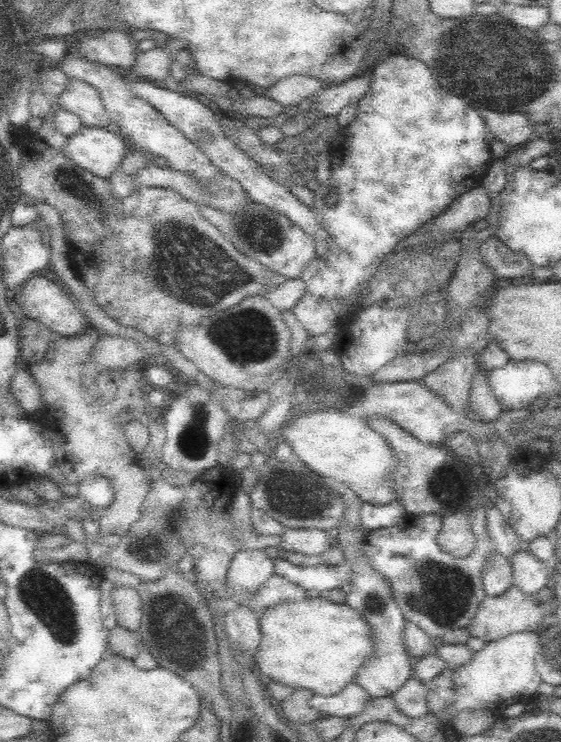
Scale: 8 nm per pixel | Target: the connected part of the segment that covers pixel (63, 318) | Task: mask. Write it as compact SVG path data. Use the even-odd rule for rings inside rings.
M34 274L30 280L26 280L18 288L18 300L22 304L22 316L28 320L36 320L38 324L48 326L56 336L74 336L78 332L84 332L88 320L82 310L76 308L76 304L70 300L70 296L64 294L64 286L60 282L52 282L44 278L44 274Z

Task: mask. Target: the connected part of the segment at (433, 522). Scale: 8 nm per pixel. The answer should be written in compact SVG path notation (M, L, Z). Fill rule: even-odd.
M482 506L474 510L470 524L476 536L476 546L466 558L454 558L440 550L438 538L442 532L442 518L436 514L408 514L398 526L374 530L364 538L362 552L366 560L388 584L392 600L408 620L404 628L404 648L414 664L434 652L432 642L442 638L444 632L452 628L468 628L482 600L488 596L484 592L482 572L488 562L486 558L490 558L490 554L496 550L488 530L488 508Z

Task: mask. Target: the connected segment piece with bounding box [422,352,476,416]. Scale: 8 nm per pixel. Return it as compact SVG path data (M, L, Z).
M460 352L448 358L442 366L430 370L422 384L436 392L452 410L462 416L470 410L470 386L476 372L476 358L470 352Z

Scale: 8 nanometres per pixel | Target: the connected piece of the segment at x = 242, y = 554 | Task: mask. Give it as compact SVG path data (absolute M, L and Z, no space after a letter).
M240 550L228 570L228 586L234 594L256 594L258 588L266 584L274 574L274 560L266 556L266 550Z

